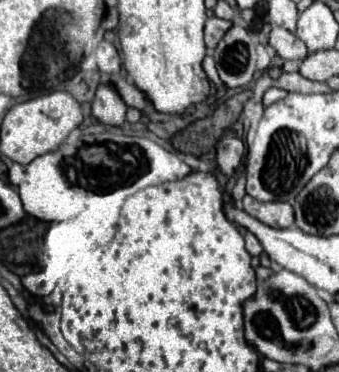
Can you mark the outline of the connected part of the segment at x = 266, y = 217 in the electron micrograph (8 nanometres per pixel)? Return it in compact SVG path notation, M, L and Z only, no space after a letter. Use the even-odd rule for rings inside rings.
M249 194L243 198L243 210L253 218L261 220L271 228L291 228L295 226L293 208L289 202L257 202Z

